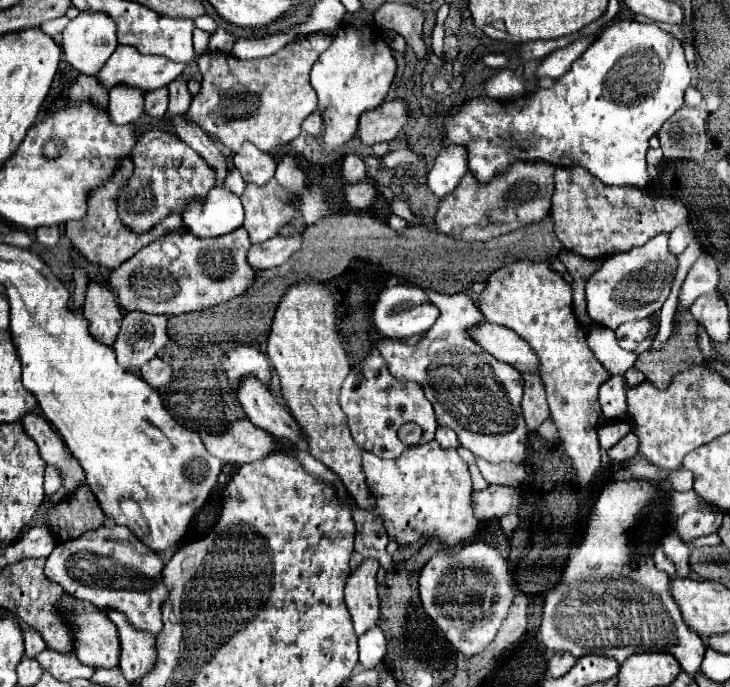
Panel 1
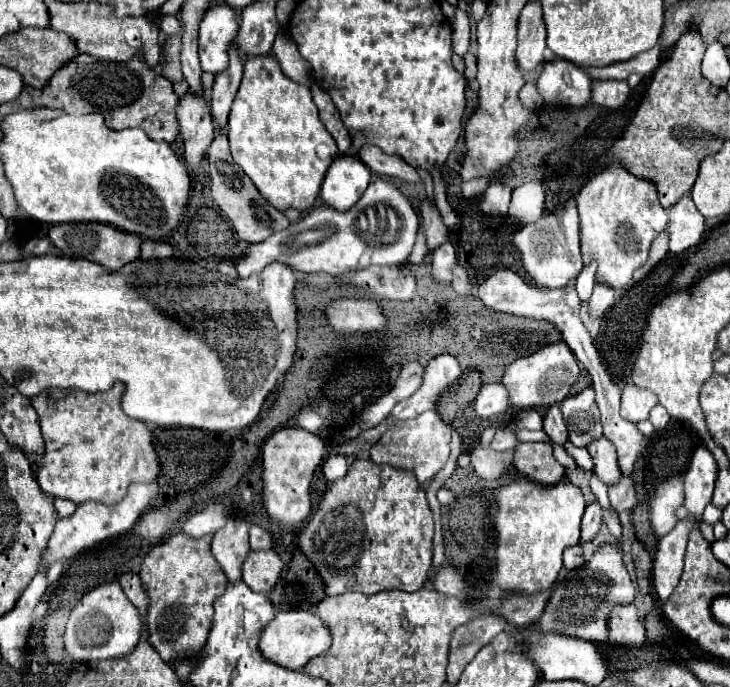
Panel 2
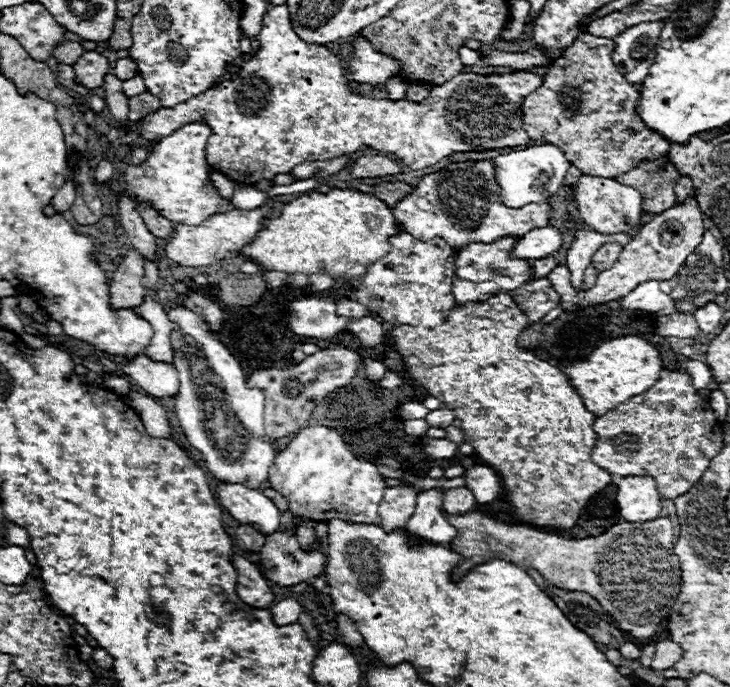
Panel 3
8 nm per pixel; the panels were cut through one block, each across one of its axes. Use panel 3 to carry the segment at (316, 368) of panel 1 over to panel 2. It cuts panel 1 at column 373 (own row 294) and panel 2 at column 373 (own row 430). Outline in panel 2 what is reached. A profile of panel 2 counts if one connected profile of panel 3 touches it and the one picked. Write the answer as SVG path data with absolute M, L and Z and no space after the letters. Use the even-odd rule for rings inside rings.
M358 458L350 464L344 478L330 484L310 522L298 534L296 542L300 552L320 574L326 586L326 594L340 596L346 592L376 594L382 590L420 590L428 580L428 572L432 566L432 536L432 510L428 508L426 494L418 488L416 478L412 478L410 472L392 466L376 466L372 460Z

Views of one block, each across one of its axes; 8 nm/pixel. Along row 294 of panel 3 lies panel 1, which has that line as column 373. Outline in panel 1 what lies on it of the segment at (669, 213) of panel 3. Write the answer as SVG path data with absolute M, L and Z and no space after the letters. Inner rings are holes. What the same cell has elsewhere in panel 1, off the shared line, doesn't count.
M364 560L356 566L346 580L346 606L352 614L356 634L364 634L368 626L378 624L380 600L376 592L378 560Z

